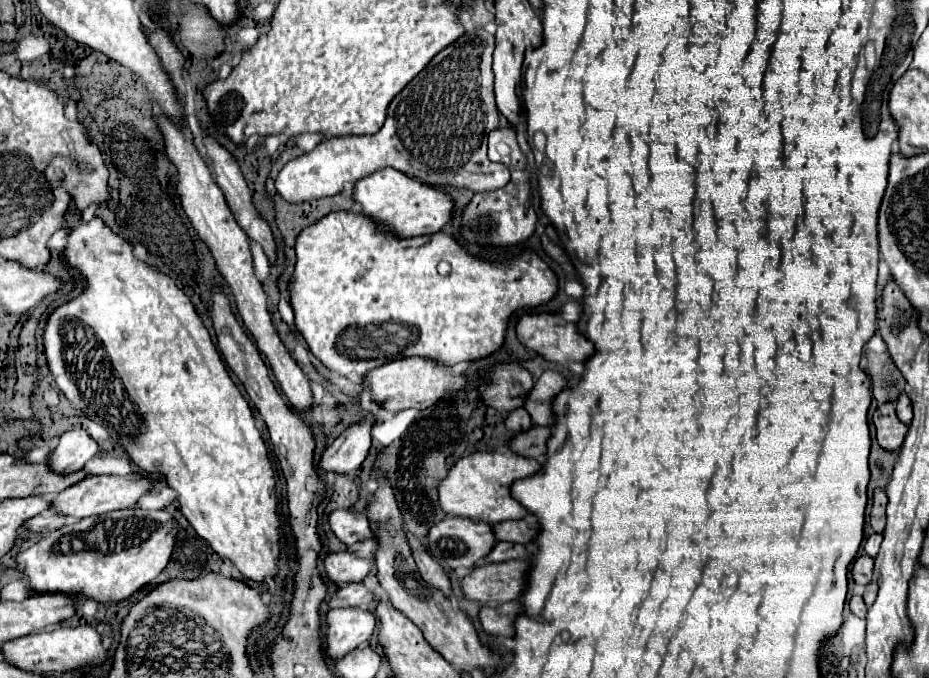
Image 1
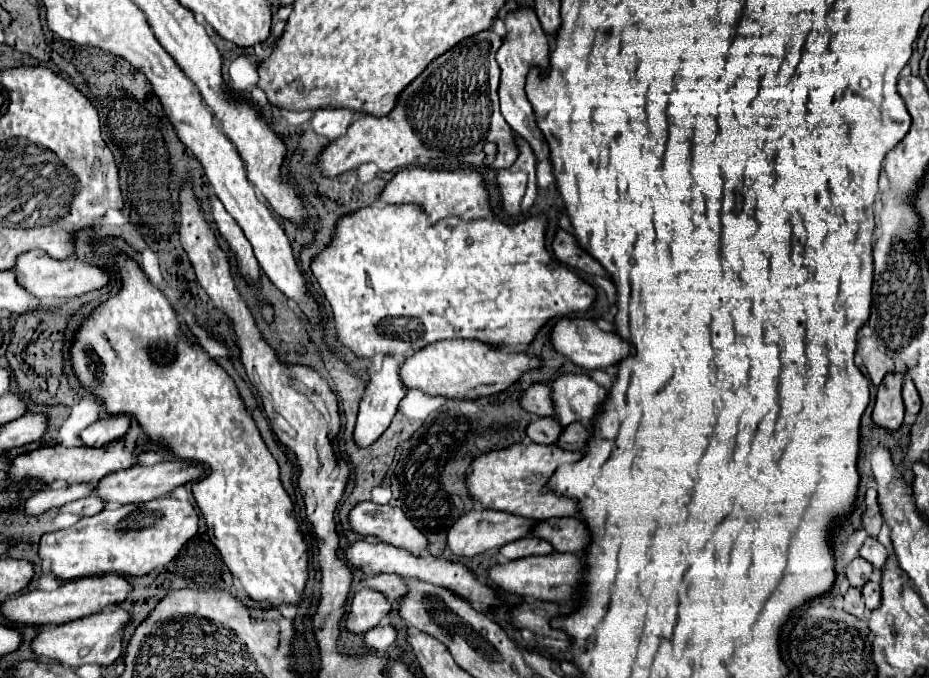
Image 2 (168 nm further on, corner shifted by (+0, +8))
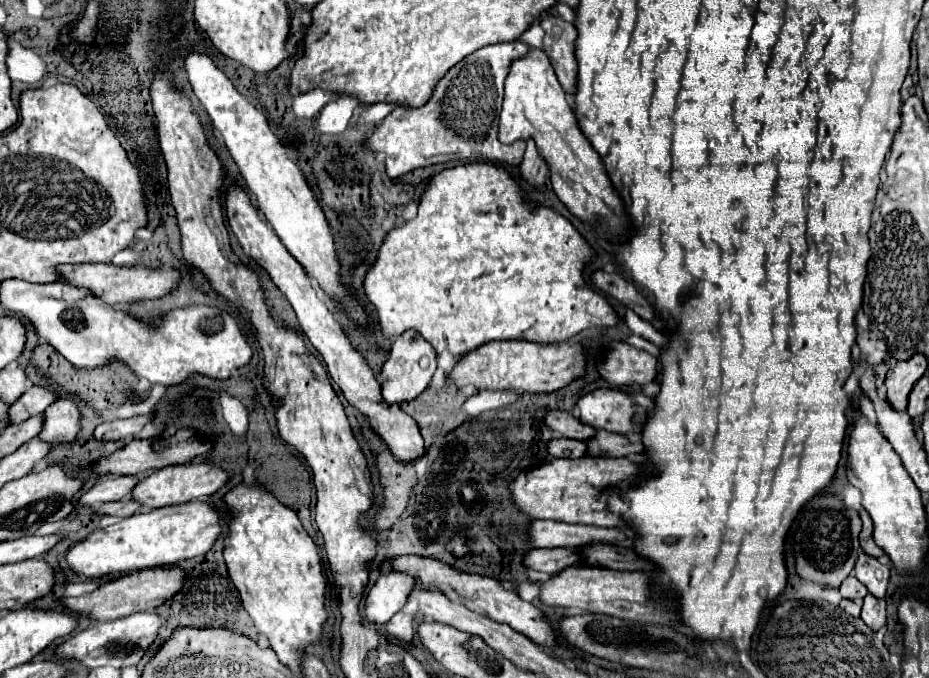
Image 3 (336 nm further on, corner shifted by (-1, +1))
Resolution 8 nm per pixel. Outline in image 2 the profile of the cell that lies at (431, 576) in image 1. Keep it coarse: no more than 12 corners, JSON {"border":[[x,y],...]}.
{"border":[[357,504],[351,528],[427,552],[427,540],[395,506]]}

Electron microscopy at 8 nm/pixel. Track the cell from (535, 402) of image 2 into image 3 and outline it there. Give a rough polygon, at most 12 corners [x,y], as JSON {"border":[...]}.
{"border":[[546,411],[544,425],[564,437],[586,441],[594,427],[572,413]]}

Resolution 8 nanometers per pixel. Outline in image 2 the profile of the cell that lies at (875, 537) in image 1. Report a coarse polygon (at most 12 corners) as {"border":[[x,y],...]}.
{"border":[[867,538],[859,556],[883,572],[889,552],[877,538]]}

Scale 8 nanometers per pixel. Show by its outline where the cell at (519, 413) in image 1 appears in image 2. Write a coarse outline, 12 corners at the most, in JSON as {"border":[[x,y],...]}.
{"border":[[555,418],[529,424],[527,436],[537,444],[557,444],[563,426]]}

